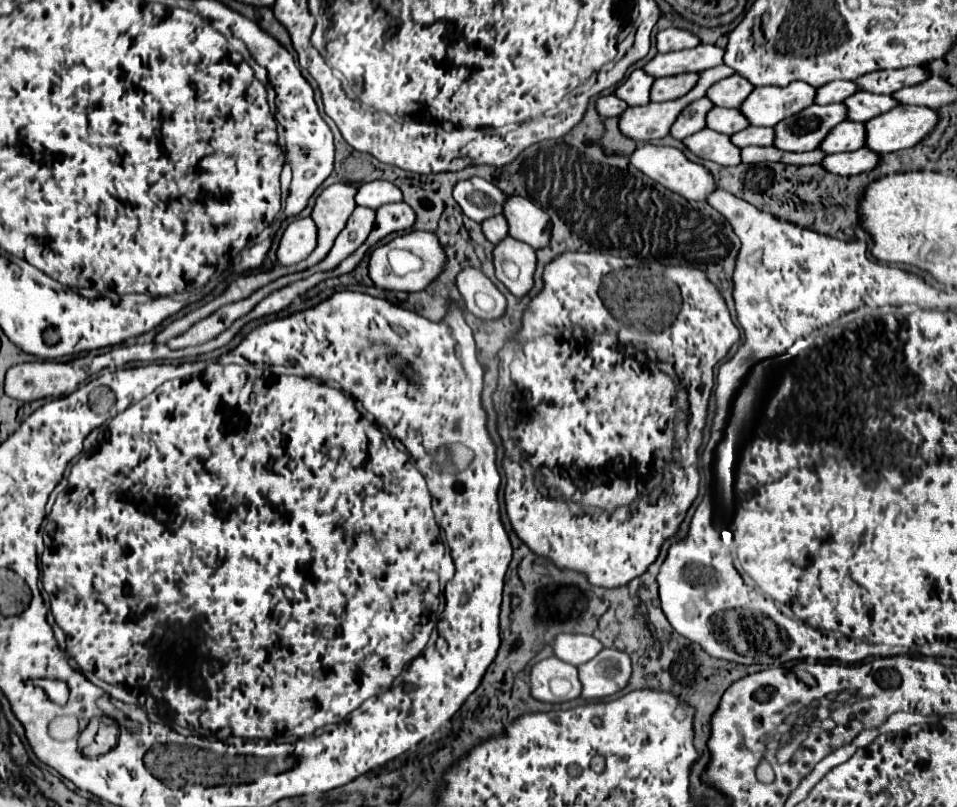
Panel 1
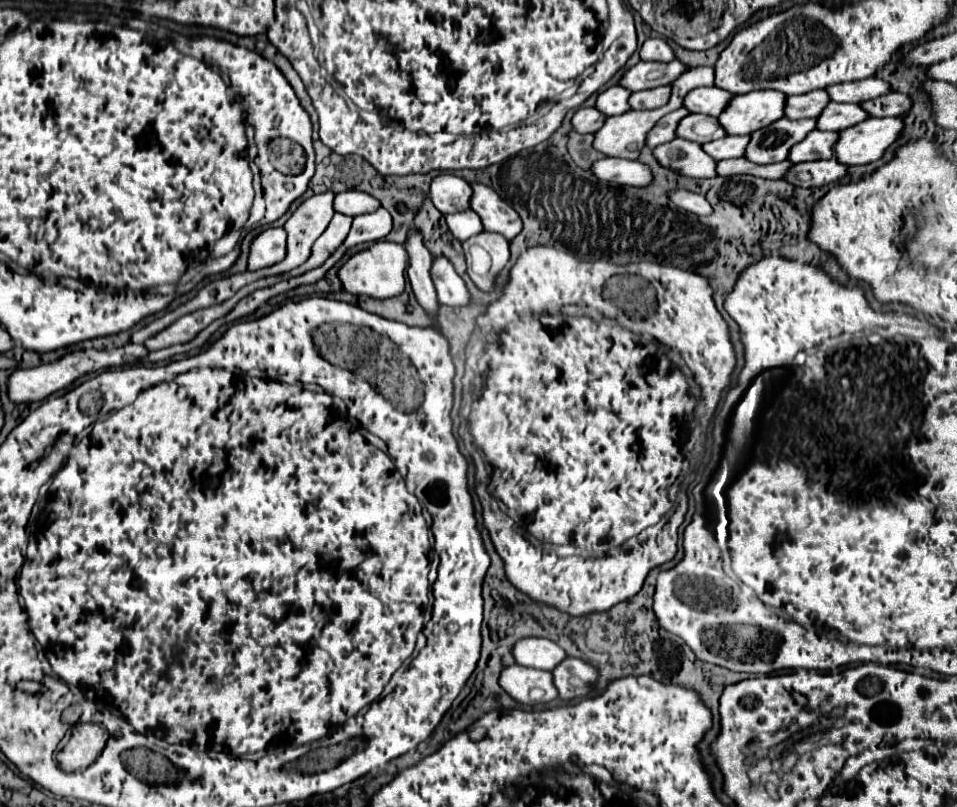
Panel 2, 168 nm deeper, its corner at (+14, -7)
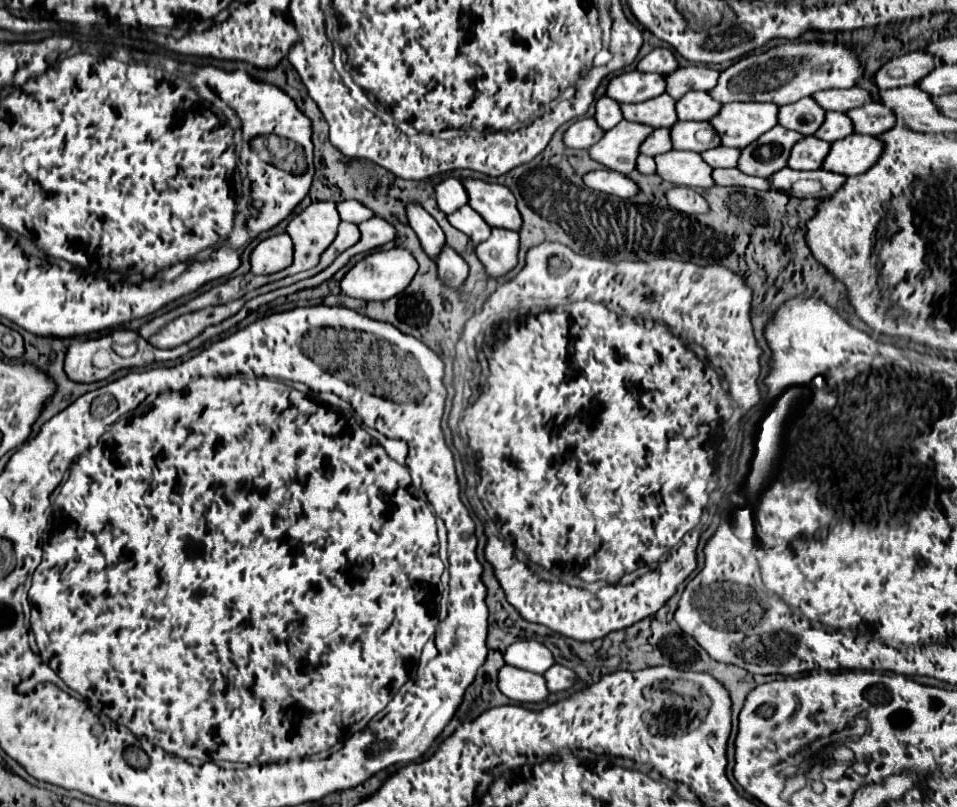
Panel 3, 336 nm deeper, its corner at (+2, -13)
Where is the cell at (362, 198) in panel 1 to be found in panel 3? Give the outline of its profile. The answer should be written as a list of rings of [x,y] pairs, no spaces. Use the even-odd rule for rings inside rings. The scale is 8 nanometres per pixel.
[[[343,200],[343,202],[337,204],[337,210],[339,210],[341,220],[345,220],[345,222],[351,222],[351,220],[365,222],[365,220],[369,220],[369,218],[375,216],[367,206],[363,206],[357,200]]]

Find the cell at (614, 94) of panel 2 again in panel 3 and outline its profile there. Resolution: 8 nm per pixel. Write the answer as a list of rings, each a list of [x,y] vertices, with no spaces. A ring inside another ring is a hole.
[[[607,96],[599,98],[595,102],[595,122],[599,124],[599,128],[603,128],[605,132],[611,130],[613,126],[617,126],[621,122],[621,110],[619,104],[613,104],[613,100],[609,100]]]

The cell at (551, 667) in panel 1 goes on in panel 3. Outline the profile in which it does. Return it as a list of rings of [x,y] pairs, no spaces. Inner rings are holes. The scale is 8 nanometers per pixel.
[[[503,666],[499,670],[499,690],[515,702],[543,702],[549,696],[545,678],[541,674],[525,672],[521,668]]]

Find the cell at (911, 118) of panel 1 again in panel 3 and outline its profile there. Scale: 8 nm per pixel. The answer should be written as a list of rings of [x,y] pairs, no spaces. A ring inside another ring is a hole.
[[[851,134],[845,140],[837,140],[831,144],[831,150],[825,156],[821,168],[843,176],[863,174],[877,162],[877,156],[881,156],[881,148],[883,144],[873,136],[869,138]]]

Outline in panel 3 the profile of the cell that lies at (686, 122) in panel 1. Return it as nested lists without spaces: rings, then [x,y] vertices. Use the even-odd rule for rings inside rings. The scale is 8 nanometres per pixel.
[[[653,130],[649,138],[645,138],[645,144],[641,144],[641,154],[645,156],[657,156],[665,154],[671,150],[671,140],[669,140],[669,130]]]

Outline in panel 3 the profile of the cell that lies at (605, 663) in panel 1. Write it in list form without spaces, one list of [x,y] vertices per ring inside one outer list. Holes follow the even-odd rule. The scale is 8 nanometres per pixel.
[[[553,664],[545,674],[543,674],[545,682],[547,682],[547,688],[549,692],[561,692],[561,690],[567,690],[575,684],[577,676],[575,672],[571,672],[569,668],[565,666],[559,666],[559,664]]]

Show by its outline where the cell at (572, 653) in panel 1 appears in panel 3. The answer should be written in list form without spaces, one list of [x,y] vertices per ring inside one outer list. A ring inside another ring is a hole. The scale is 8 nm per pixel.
[[[523,640],[523,642],[511,644],[505,650],[503,660],[509,666],[529,670],[529,672],[535,672],[535,674],[543,674],[545,668],[555,664],[551,652],[543,644],[539,644],[537,640]]]

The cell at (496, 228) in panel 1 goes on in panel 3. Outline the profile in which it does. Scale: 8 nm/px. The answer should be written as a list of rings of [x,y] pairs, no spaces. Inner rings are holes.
[[[461,206],[457,212],[449,214],[447,218],[457,230],[467,234],[475,244],[479,244],[481,240],[485,240],[491,234],[489,224],[485,224],[485,220],[477,216],[477,212],[473,212],[473,208],[469,206]]]

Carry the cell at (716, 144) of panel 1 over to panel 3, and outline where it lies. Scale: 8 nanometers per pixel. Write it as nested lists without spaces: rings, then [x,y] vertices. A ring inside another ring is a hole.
[[[671,150],[667,154],[659,154],[655,158],[657,162],[657,174],[673,182],[677,186],[689,186],[689,188],[711,188],[713,178],[705,160],[701,160],[701,154],[687,152],[687,150]]]

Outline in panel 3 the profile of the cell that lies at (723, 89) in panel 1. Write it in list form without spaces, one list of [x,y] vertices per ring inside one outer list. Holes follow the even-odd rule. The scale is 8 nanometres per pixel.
[[[687,92],[677,100],[677,118],[679,120],[711,120],[719,112],[721,104],[713,100],[707,92]]]

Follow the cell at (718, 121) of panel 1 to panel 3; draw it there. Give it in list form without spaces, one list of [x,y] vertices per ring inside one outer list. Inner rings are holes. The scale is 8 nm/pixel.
[[[675,122],[671,126],[673,150],[705,152],[719,146],[719,136],[713,134],[709,122]]]

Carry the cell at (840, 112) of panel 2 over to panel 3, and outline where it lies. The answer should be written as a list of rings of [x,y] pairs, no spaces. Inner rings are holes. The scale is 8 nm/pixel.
[[[827,112],[821,128],[813,136],[833,144],[835,140],[841,140],[841,138],[821,138],[821,136],[843,136],[845,138],[849,134],[853,134],[853,124],[849,124],[849,118],[843,112]]]

